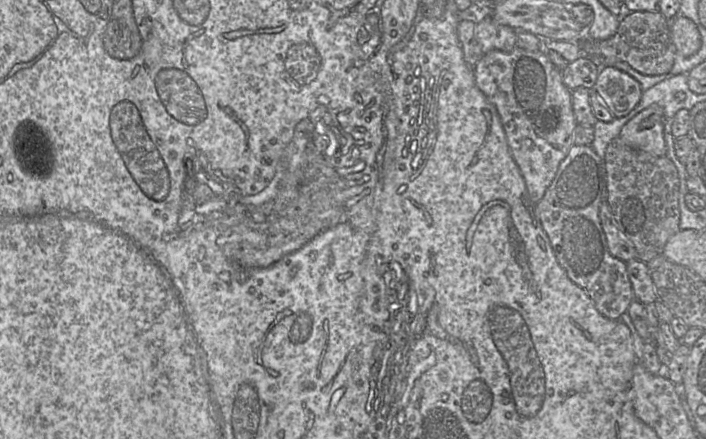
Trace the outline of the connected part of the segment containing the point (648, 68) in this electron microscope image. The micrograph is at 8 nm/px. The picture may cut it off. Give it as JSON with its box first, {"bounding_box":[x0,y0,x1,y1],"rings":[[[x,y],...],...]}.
{"bounding_box":[577,11,676,75],"rings":[[[636,11],[622,16],[616,32],[607,39],[596,40],[595,42],[577,42],[582,44],[582,56],[590,57],[594,61],[614,60],[626,62],[633,70],[643,75],[659,75],[670,72],[676,57],[676,50],[671,41],[667,19],[659,11]]]}

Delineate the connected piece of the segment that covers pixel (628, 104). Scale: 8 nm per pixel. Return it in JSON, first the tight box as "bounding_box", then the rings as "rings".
{"bounding_box":[591,66,643,118],"rings":[[[601,66],[591,90],[605,102],[616,118],[629,114],[639,103],[643,94],[642,86],[635,78],[610,66]]]}

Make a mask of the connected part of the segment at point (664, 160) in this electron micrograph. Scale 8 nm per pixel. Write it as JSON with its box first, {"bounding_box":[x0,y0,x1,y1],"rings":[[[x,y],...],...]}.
{"bounding_box":[600,137,680,262],"rings":[[[618,137],[606,149],[607,173],[600,219],[610,253],[625,262],[649,262],[662,254],[671,236],[680,231],[680,177],[667,156],[655,156],[627,146]]]}

